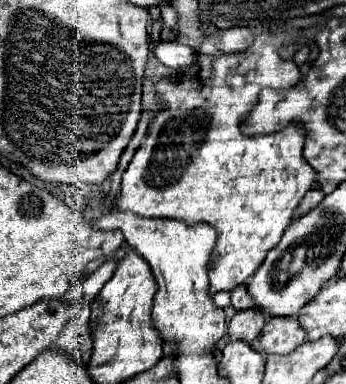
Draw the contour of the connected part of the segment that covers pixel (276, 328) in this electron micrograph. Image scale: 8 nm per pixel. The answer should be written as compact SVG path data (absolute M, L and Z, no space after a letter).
M272 316L266 320L266 326L258 334L258 338L252 342L252 348L266 354L288 354L304 340L306 334L296 318L284 320L284 316Z

